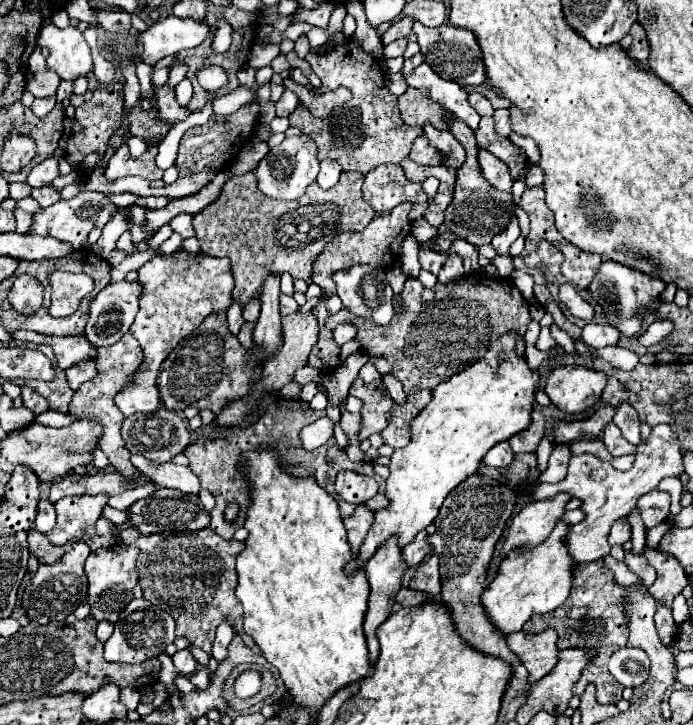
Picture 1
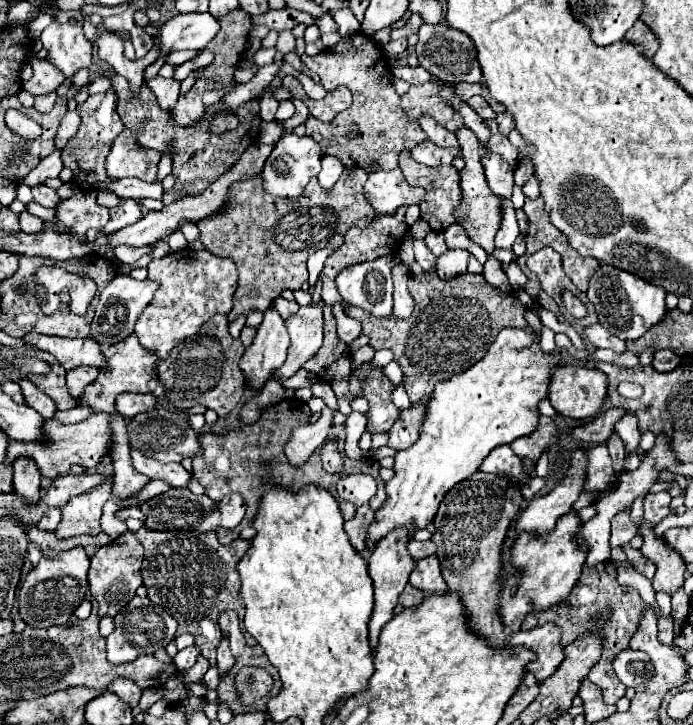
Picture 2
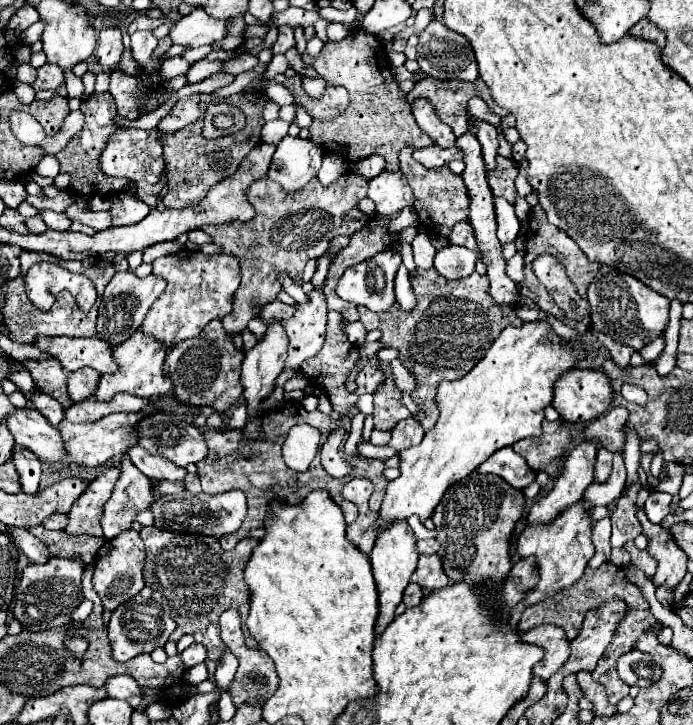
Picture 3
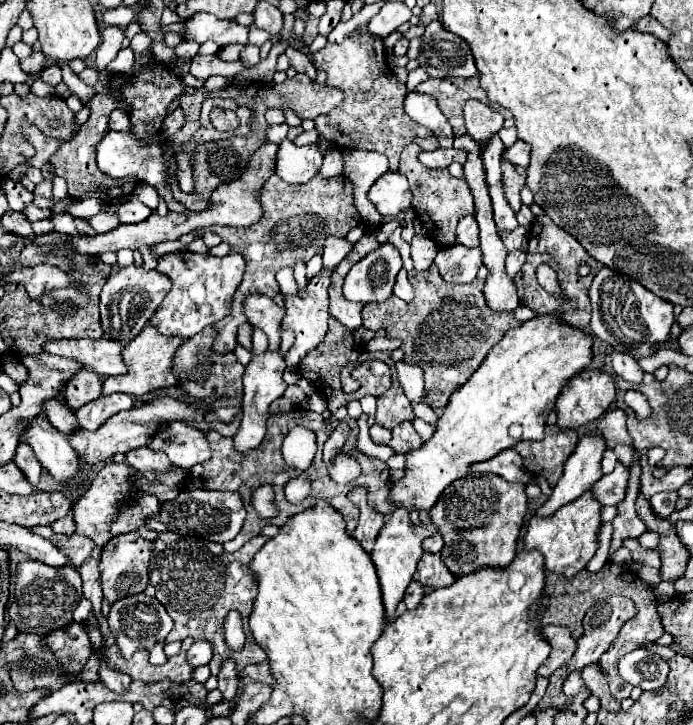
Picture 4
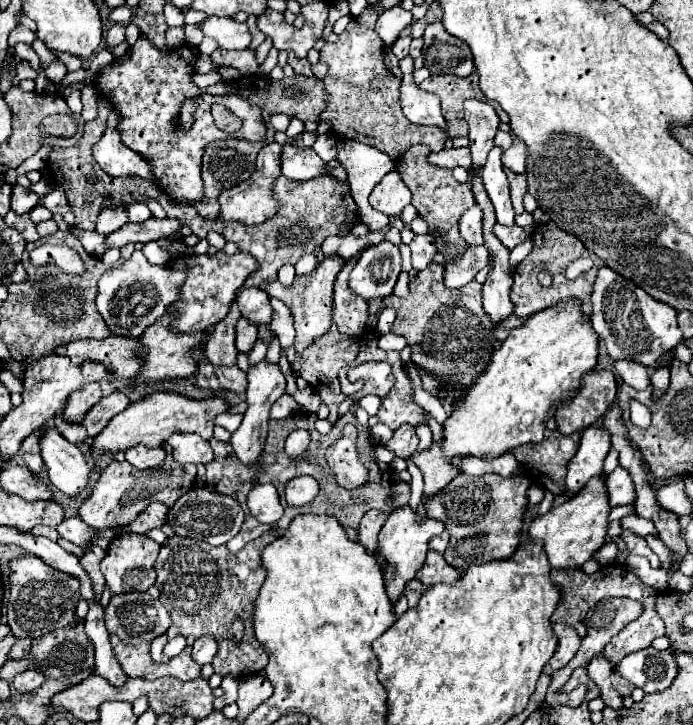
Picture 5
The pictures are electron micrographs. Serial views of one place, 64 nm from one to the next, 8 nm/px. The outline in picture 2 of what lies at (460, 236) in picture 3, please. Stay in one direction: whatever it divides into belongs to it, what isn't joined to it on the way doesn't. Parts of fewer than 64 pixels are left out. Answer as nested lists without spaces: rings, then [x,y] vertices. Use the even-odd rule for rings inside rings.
[[[452,224],[452,226],[444,232],[444,236],[446,236],[446,246],[448,246],[448,248],[464,248],[464,250],[472,252],[472,254],[478,258],[480,264],[484,264],[484,262],[488,260],[488,254],[466,236],[466,232],[462,230],[462,226]]]

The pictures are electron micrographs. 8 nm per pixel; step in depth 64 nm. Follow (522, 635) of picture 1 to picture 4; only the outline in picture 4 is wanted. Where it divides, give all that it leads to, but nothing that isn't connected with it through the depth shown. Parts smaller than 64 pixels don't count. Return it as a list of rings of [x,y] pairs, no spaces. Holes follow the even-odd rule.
[[[542,626],[540,634],[552,646],[552,652],[550,652],[550,658],[544,660],[544,664],[540,666],[538,674],[544,678],[550,678],[554,670],[564,666],[572,658],[576,650],[576,642],[572,640],[570,632],[564,626]]]

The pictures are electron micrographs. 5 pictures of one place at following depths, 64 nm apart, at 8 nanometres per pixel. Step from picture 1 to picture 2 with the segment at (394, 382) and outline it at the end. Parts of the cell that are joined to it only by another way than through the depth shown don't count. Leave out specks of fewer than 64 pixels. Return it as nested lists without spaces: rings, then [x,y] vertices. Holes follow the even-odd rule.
[[[403,386],[395,387],[392,393],[394,404],[401,410],[408,409],[411,406],[409,396]]]

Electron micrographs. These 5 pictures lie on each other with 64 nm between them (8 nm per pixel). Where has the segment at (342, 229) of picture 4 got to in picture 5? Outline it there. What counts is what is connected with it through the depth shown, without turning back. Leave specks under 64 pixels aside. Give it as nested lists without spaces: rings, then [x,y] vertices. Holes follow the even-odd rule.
[[[278,176],[272,192],[280,206],[276,214],[264,224],[244,226],[240,222],[204,222],[202,218],[190,222],[192,232],[200,238],[204,238],[208,230],[216,230],[226,240],[234,242],[240,252],[248,252],[252,254],[252,258],[256,258],[258,270],[248,276],[248,280],[244,282],[246,288],[260,288],[262,284],[274,282],[278,268],[282,268],[284,264],[296,264],[304,254],[320,252],[320,246],[328,236],[346,236],[350,232],[350,226],[358,220],[358,210],[350,196],[350,184],[340,182],[332,176],[320,176],[308,182],[290,182],[288,178]],[[236,300],[232,302],[232,310],[228,314],[228,318],[224,318],[222,322],[218,322],[208,338],[208,344],[206,344],[206,356],[212,364],[216,366],[232,366],[236,364],[236,344],[234,344],[234,328],[236,328],[236,322],[240,320],[240,310],[238,310],[238,304]]]

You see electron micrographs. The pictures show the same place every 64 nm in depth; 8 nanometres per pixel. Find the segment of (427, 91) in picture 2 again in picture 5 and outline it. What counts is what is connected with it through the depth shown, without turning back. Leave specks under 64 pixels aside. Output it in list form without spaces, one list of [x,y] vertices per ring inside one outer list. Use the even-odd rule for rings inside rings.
[[[470,74],[466,78],[458,76],[430,76],[420,84],[422,90],[436,94],[442,100],[442,114],[448,122],[450,134],[456,136],[468,135],[468,124],[462,116],[462,104],[468,98],[478,98],[488,102],[488,98],[478,88],[478,74]]]

